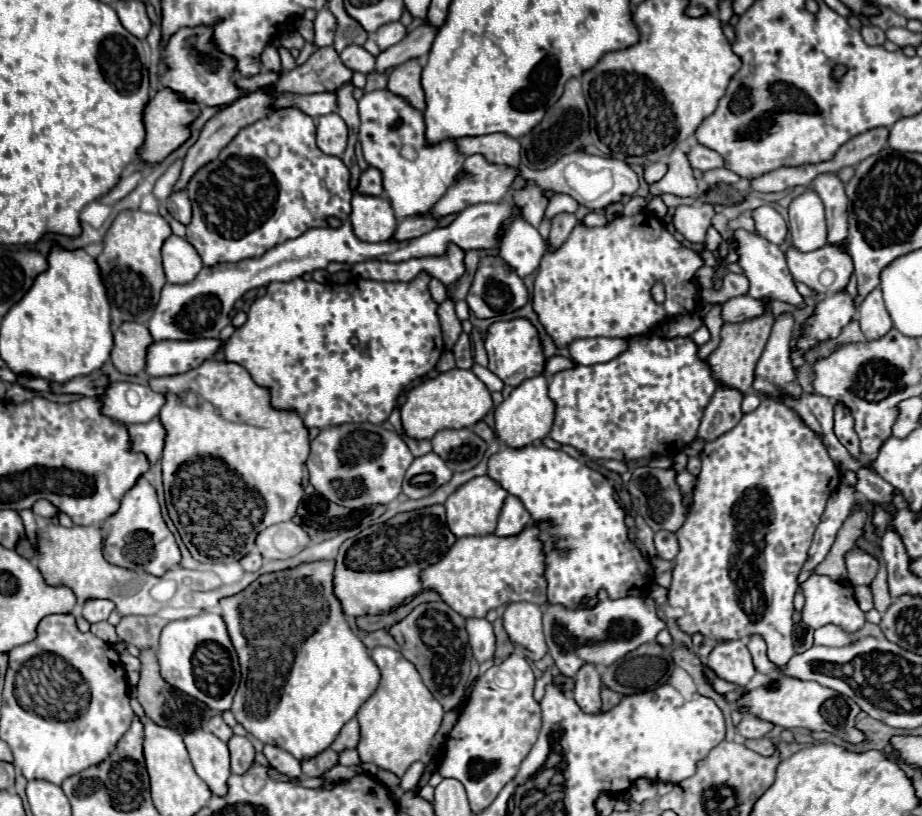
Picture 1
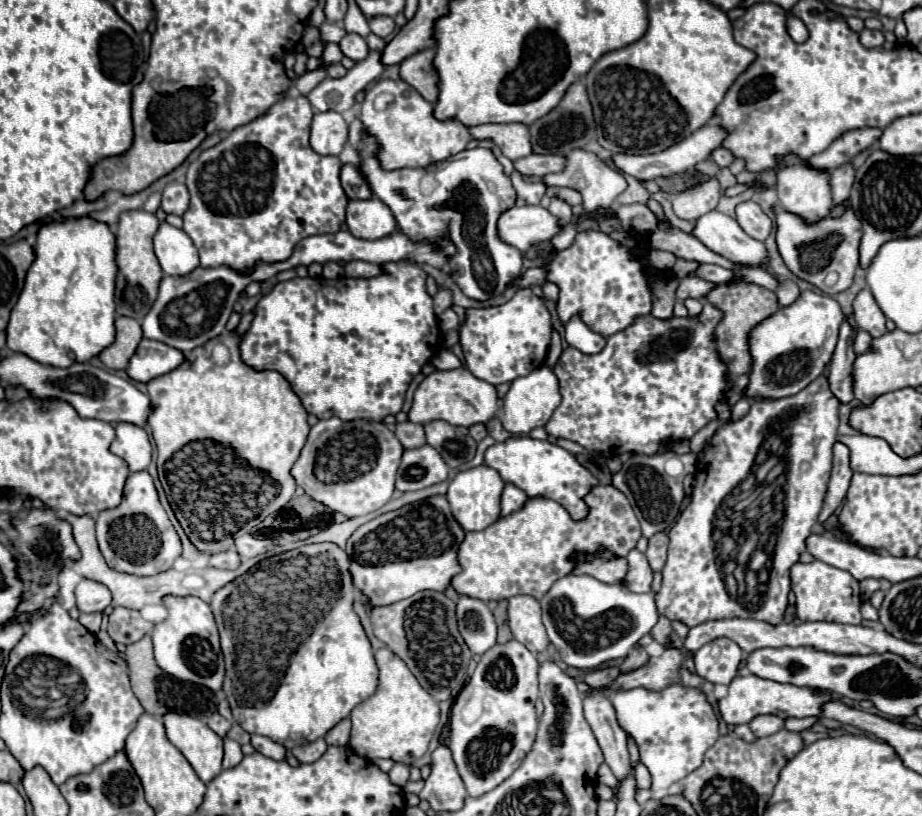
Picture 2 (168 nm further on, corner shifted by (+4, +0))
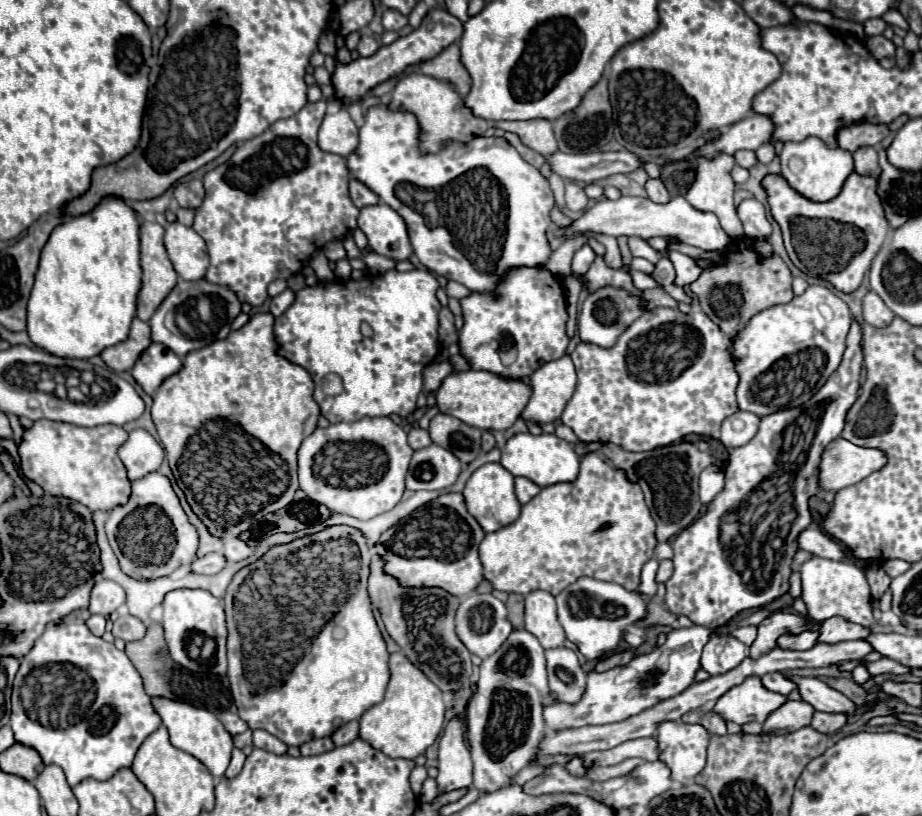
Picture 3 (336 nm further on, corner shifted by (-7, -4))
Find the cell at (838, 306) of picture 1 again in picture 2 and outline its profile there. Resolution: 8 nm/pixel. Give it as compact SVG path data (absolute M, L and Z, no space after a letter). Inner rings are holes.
M810 289L802 291L792 305L780 307L774 315L760 321L748 335L752 369L744 397L752 401L780 399L802 391L824 371L832 359L842 321L844 313L836 299Z

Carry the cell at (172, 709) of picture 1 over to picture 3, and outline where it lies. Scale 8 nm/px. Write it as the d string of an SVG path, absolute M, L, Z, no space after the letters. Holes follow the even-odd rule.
M153 623L147 629L147 635L141 641L127 643L125 653L131 659L131 663L135 665L135 669L139 671L149 697L167 697L167 699L175 699L175 701L185 701L185 703L191 703L195 707L203 707L203 709L207 709L215 715L229 709L231 703L233 703L231 691L225 685L227 677L191 673L191 671L183 669L181 665L177 665L169 657L169 651L167 651L167 645L165 645L165 639L163 639L163 627L159 623Z

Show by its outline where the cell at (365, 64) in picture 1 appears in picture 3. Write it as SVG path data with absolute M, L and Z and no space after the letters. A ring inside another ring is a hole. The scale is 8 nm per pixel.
M363 33L363 35L361 35L361 41L359 41L359 45L357 45L359 55L361 55L361 57L371 57L371 55L375 55L377 49L379 49L379 41L377 41L373 35Z

